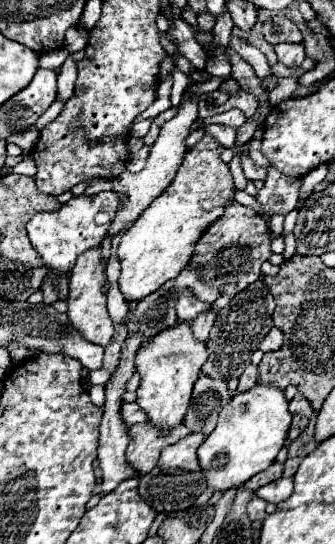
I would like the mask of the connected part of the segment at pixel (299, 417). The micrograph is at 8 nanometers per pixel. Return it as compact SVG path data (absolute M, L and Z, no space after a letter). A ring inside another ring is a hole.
M296 394L292 400L290 400L290 412L292 412L292 426L290 426L290 432L288 432L288 438L294 440L298 434L304 432L308 420L310 420L310 414L312 414L312 406L310 402L304 398L304 394Z

